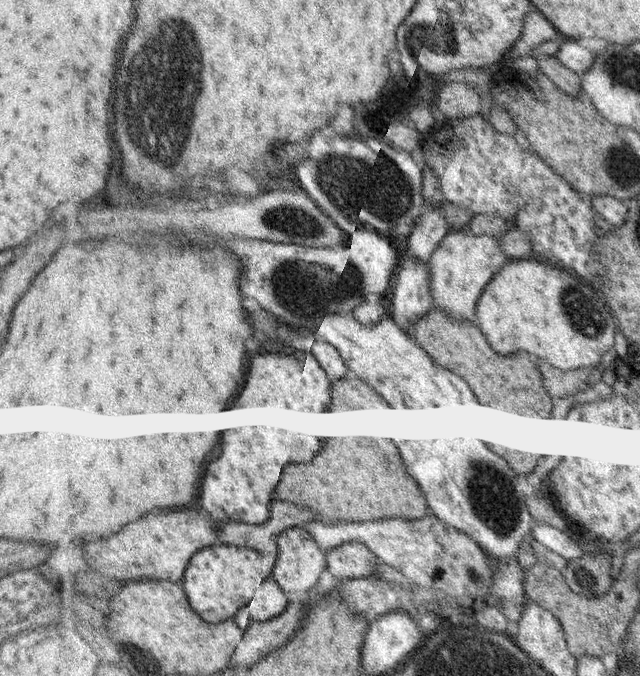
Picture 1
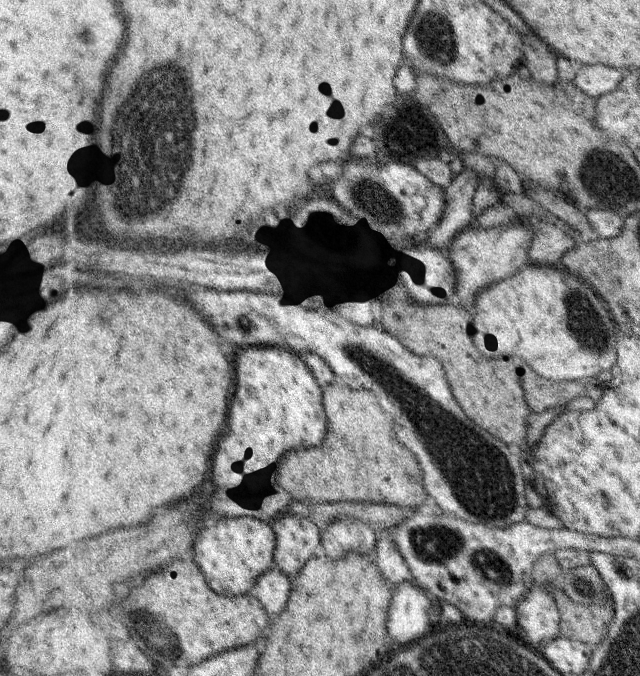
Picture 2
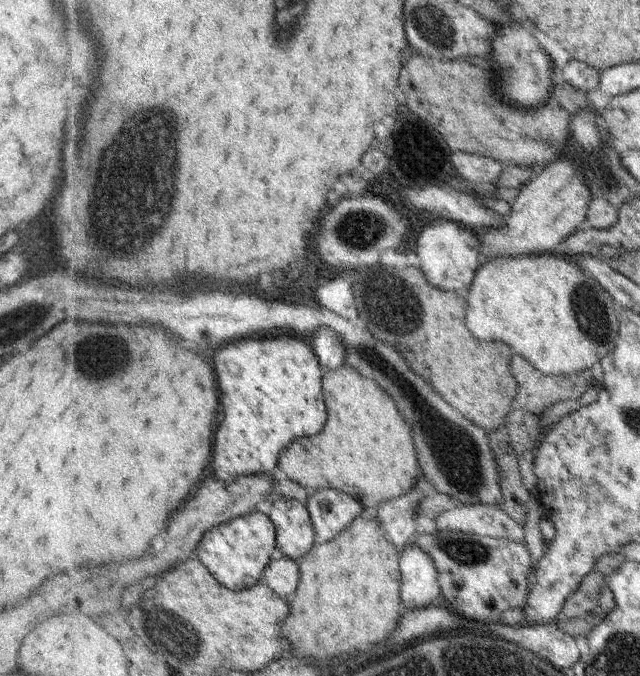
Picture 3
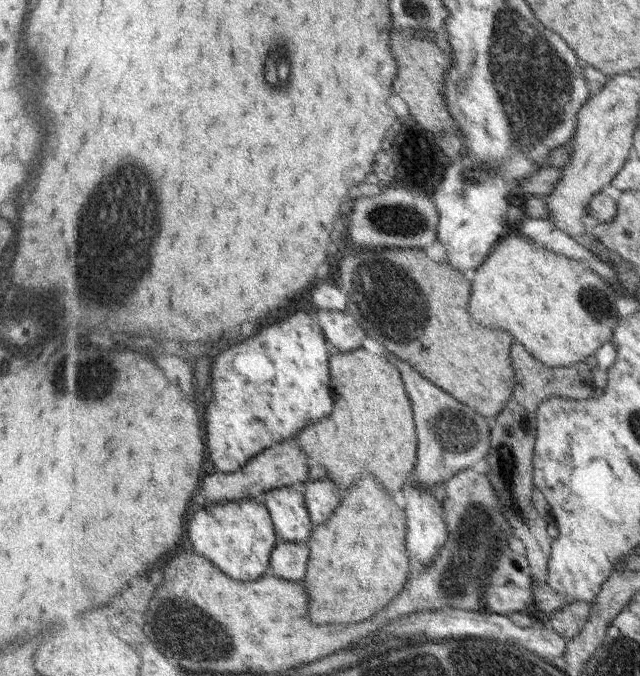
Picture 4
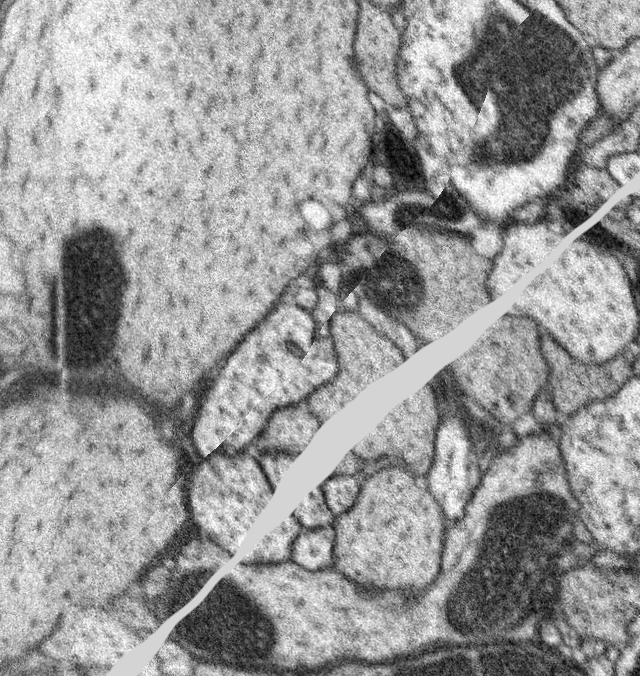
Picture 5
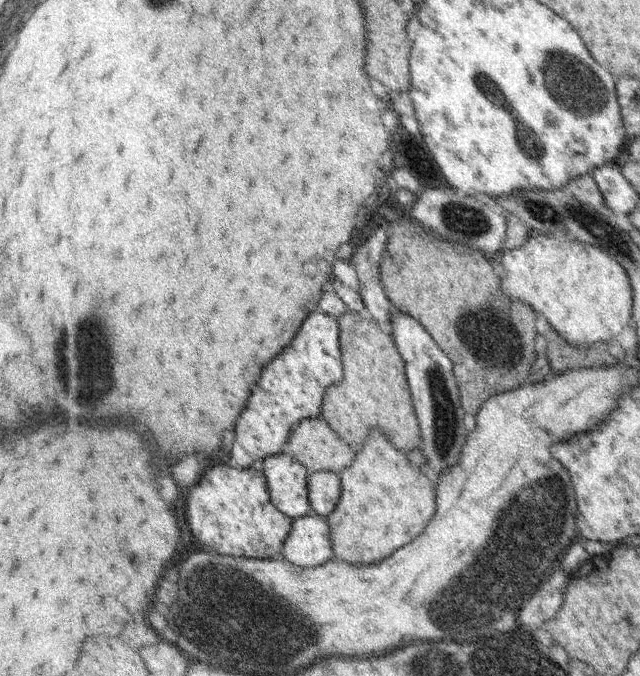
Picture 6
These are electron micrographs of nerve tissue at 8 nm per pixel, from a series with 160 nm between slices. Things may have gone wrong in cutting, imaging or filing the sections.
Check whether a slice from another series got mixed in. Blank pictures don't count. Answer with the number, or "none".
none

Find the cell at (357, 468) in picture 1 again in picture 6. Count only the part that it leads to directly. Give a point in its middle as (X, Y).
(376, 393)

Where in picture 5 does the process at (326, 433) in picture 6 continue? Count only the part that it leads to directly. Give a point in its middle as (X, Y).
(297, 430)

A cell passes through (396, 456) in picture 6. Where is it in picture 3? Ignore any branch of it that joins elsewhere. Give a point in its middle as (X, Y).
(350, 599)

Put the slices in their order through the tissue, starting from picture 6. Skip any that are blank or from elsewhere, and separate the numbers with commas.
6, 5, 4, 3, 2, 1

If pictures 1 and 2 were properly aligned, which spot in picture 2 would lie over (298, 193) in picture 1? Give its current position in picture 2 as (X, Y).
(300, 194)

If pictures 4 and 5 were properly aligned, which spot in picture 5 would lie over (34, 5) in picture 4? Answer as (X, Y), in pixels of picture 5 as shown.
(14, 2)

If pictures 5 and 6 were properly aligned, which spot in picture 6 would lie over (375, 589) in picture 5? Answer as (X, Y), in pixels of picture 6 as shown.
(356, 586)

